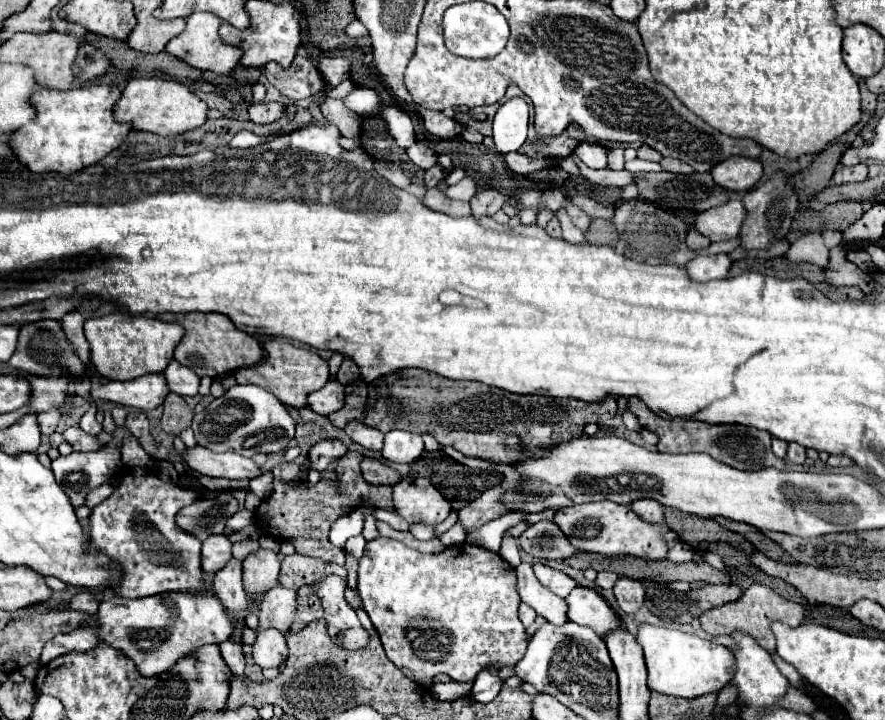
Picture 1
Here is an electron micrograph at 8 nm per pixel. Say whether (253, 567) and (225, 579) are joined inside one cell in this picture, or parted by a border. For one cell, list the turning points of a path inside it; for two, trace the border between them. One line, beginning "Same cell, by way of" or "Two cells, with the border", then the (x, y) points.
Two cells, with the border (242, 564), (242, 580), (245, 591), (247, 592), (248, 606), (250, 608)

